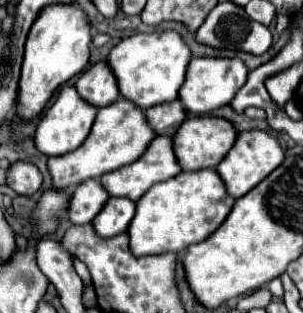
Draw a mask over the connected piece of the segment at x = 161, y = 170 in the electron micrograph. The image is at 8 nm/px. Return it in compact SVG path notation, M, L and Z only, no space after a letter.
M158 136L152 146L136 162L132 162L132 166L104 174L100 182L110 196L126 196L136 202L150 186L174 178L180 172L182 168L176 160L172 138Z

